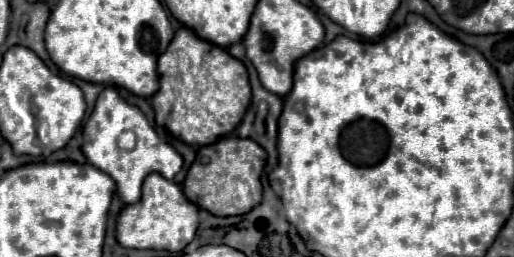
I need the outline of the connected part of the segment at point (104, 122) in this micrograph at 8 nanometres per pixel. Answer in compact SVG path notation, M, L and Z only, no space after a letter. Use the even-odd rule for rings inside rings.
M105 87L97 97L95 109L83 127L83 153L91 165L113 177L123 203L137 203L141 195L141 183L149 173L157 171L165 179L173 179L183 167L183 157L177 153L177 149L161 139L149 125L143 111L137 105L127 103L115 87ZM123 131L133 131L137 135L137 145L133 151L121 151L117 147L115 139Z

